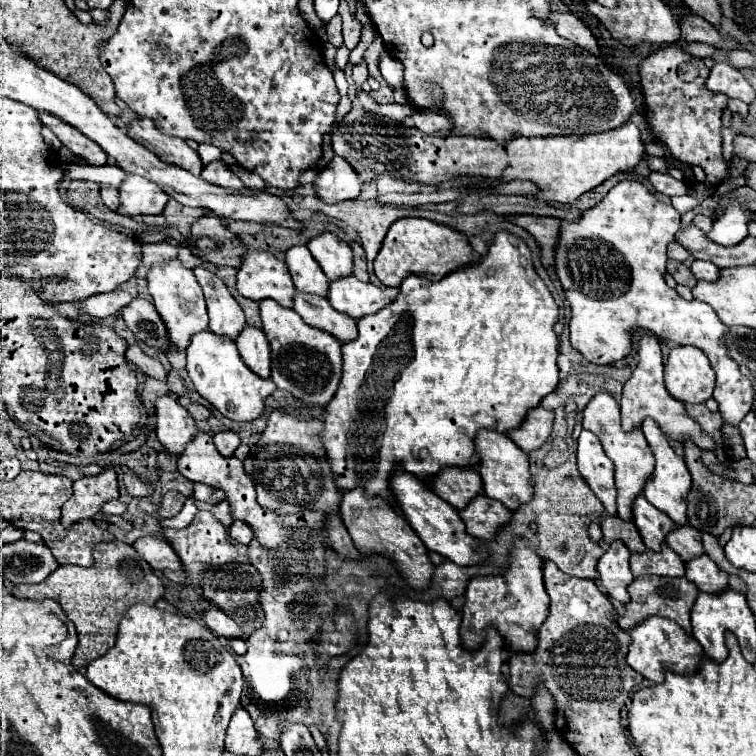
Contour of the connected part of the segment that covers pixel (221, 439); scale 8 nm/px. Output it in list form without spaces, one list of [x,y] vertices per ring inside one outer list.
[[[219,431],[213,435],[213,443],[221,455],[233,455],[233,451],[239,447],[239,435],[233,431]]]

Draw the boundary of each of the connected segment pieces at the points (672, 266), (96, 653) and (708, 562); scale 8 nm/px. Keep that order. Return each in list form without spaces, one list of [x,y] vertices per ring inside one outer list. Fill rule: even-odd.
[[[669,259],[669,261],[667,261],[667,271],[669,271],[669,273],[675,277],[675,281],[677,281],[677,283],[681,283],[681,285],[693,287],[693,285],[697,283],[697,279],[693,277],[691,269],[689,269],[685,263],[681,263],[681,261]]]
[[[103,541],[93,549],[95,563],[87,567],[87,597],[81,595],[79,585],[79,567],[77,565],[59,565],[55,571],[57,575],[49,575],[49,581],[43,581],[39,585],[15,585],[13,595],[19,599],[55,599],[61,609],[65,611],[67,619],[75,623],[79,645],[73,655],[73,665],[77,669],[87,667],[93,659],[105,655],[115,645],[115,635],[119,621],[123,617],[123,611],[129,609],[135,603],[155,603],[163,597],[163,583],[155,575],[155,571],[139,557],[139,553],[119,541]],[[45,583],[49,583],[51,589],[45,589]]]
[[[703,553],[703,555],[693,557],[691,561],[687,561],[685,577],[691,583],[695,583],[699,587],[699,591],[717,593],[717,589],[727,587],[727,577],[729,575],[725,571],[721,571],[707,553]]]

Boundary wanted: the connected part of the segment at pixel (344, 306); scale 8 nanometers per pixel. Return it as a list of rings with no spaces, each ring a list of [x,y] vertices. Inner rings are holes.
[[[355,275],[339,277],[329,281],[329,303],[341,313],[349,313],[353,319],[359,319],[369,313],[377,313],[391,299],[385,297],[383,289],[373,283],[363,283]]]

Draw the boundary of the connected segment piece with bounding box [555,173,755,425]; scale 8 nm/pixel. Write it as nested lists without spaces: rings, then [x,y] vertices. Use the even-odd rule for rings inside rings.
[[[661,175],[661,195],[649,193],[639,181],[621,181],[617,183],[603,201],[599,201],[595,207],[587,209],[577,223],[563,221],[563,231],[557,245],[555,255],[555,267],[557,277],[563,285],[565,297],[571,305],[571,345],[583,353],[583,357],[597,365],[609,365],[625,355],[631,353],[631,333],[637,331],[649,331],[655,337],[663,341],[671,341],[677,345],[695,345],[699,347],[711,361],[711,367],[717,375],[717,385],[713,399],[719,405],[719,413],[723,419],[723,425],[739,425],[741,419],[753,411],[755,401],[755,389],[751,381],[741,373],[739,365],[729,357],[729,349],[725,343],[725,335],[729,333],[729,327],[719,321],[719,317],[713,313],[713,309],[697,299],[683,299],[675,289],[671,289],[663,275],[665,275],[665,261],[667,261],[667,245],[675,241],[675,233],[679,231],[681,215],[673,209],[669,203],[671,195],[685,195],[687,187],[681,181],[675,181],[671,175]]]

